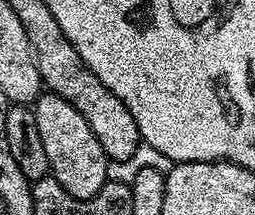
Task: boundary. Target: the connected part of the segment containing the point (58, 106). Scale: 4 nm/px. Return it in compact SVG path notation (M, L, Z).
M48 92L42 93L41 97L37 99L32 107L32 112L35 116L35 124L39 127L39 136L43 140L43 149L47 151L51 177L73 198L94 198L109 181L107 168L110 161L103 152L103 144L99 144L99 140L95 140L95 132L91 132L87 120L83 120L83 116L79 116L79 112L75 112L75 108L71 108L71 104L67 104L67 100Z

